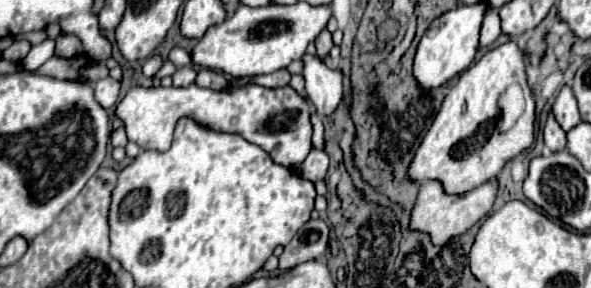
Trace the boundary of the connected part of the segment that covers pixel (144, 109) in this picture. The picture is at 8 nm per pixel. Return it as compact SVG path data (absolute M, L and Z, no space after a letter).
M195 84L187 88L135 86L115 106L115 116L123 120L127 138L145 150L169 150L175 124L183 114L213 130L241 134L245 140L269 152L271 158L285 168L297 168L311 150L313 128L309 120L309 104L291 86L271 90L249 84L233 92L215 92Z

